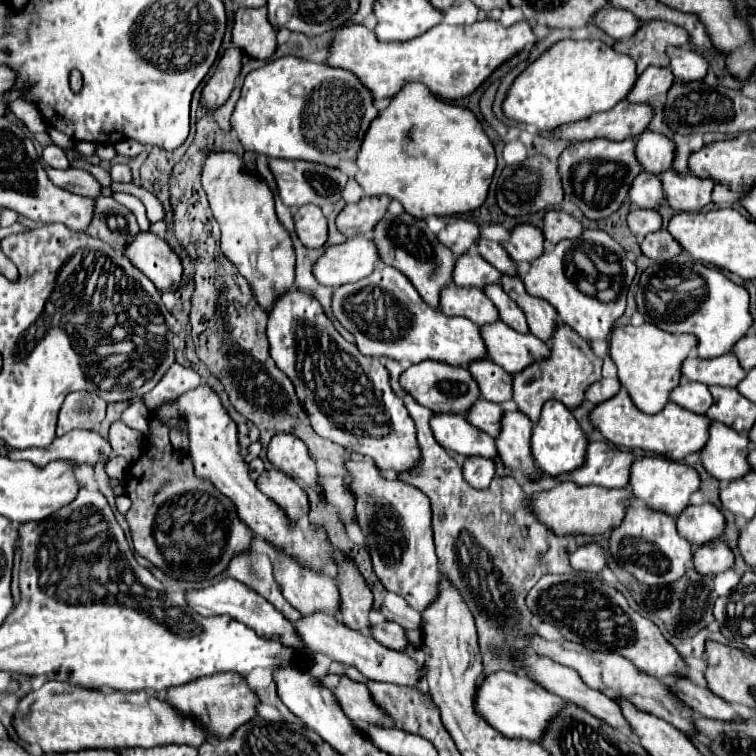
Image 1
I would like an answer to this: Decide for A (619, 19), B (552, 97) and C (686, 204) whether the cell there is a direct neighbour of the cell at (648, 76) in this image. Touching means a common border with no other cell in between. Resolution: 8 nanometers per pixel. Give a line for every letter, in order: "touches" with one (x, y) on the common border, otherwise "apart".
A: apart
B: touches (632, 86)
C: apart

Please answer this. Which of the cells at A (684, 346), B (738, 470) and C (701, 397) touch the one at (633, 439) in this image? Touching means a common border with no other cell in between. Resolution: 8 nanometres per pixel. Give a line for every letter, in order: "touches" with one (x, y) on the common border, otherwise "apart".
A: touches (636, 405)
B: touches (707, 436)
C: touches (686, 409)

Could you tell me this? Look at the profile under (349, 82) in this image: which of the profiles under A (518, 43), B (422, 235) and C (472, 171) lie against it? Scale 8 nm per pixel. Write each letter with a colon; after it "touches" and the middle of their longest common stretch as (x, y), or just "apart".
A: touches (358, 80)
B: apart
C: touches (364, 134)

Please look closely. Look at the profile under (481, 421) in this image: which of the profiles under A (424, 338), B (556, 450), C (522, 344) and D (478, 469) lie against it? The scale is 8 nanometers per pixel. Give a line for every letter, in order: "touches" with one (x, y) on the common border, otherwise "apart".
A: apart
B: apart
C: apart
D: apart

